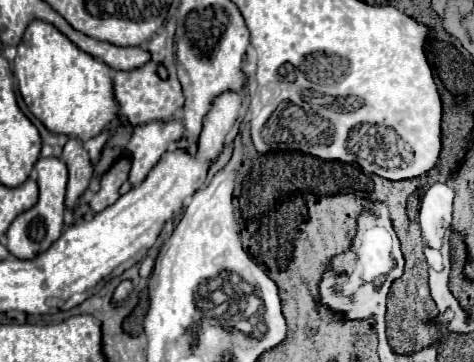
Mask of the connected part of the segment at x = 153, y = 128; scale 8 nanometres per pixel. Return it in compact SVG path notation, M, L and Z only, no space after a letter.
M147 122L143 126L135 126L129 144L121 152L121 156L131 158L129 182L133 186L143 182L147 172L157 164L169 144L173 140L179 140L183 134L185 130L179 122Z

